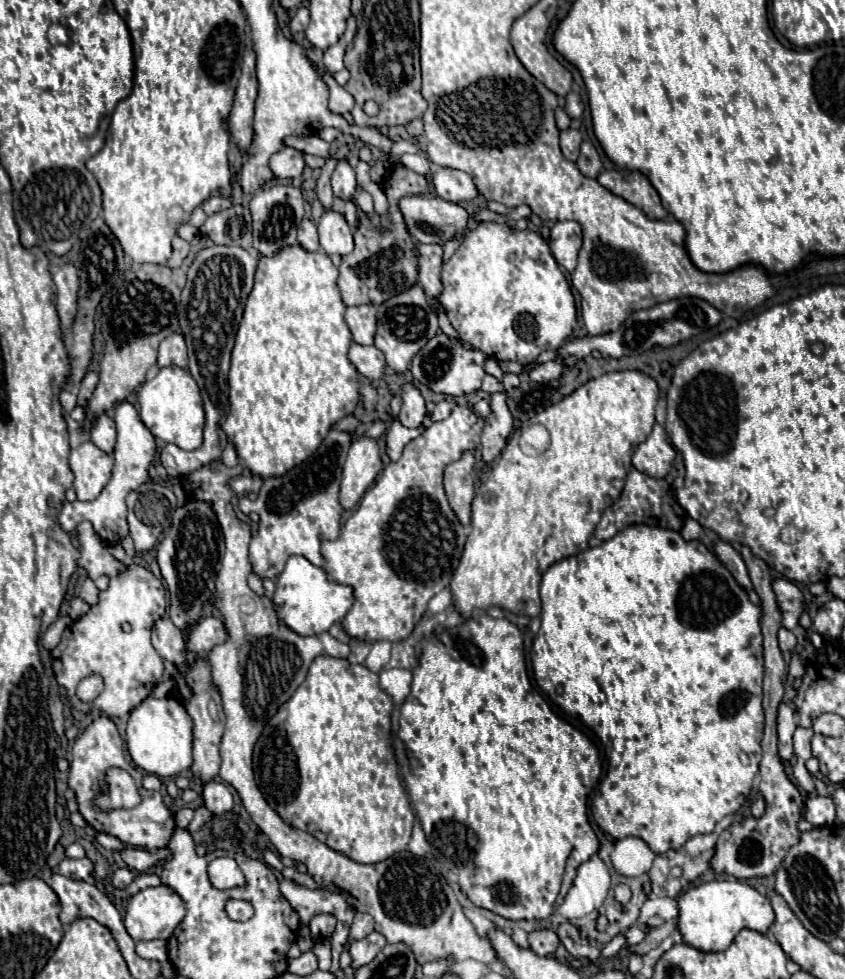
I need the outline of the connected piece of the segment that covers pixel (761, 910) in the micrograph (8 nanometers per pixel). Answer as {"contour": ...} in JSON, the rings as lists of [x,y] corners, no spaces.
{"contour":[[[716,879],[716,881],[694,885],[682,891],[676,903],[678,903],[678,931],[682,933],[682,941],[706,953],[728,949],[734,937],[746,927],[766,933],[774,919],[770,901],[764,895],[760,895],[754,887],[742,881]]]}

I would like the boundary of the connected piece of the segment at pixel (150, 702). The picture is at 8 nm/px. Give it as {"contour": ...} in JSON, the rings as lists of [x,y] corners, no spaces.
{"contour":[[[148,697],[130,713],[126,725],[126,745],[132,761],[158,777],[176,777],[192,767],[192,719],[184,705],[172,697]]]}

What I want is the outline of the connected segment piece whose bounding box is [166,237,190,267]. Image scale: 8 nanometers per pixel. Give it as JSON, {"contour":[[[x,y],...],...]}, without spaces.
{"contour":[[[174,237],[174,241],[172,241],[172,257],[168,259],[166,265],[168,267],[178,267],[184,261],[184,257],[188,255],[188,249],[190,249],[188,241],[184,241],[180,237]]]}

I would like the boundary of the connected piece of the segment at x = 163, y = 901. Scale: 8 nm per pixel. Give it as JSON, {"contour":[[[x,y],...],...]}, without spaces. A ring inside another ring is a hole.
{"contour":[[[158,885],[158,887],[146,887],[128,899],[124,925],[134,941],[168,939],[176,929],[176,925],[180,923],[180,919],[184,919],[184,915],[186,915],[186,907],[180,895],[176,895],[176,891],[172,891],[172,887],[168,885]]]}

